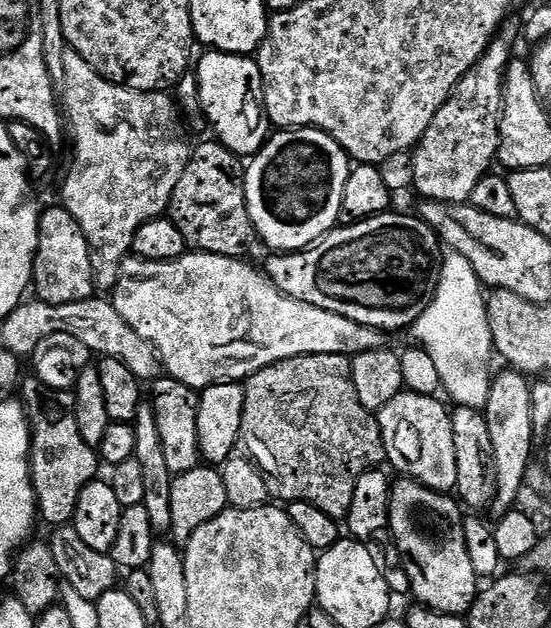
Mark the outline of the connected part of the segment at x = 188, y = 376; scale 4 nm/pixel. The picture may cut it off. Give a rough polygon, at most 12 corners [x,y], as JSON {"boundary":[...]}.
{"boundary":[[129,256],[113,301],[197,392],[388,335],[250,261]]}

